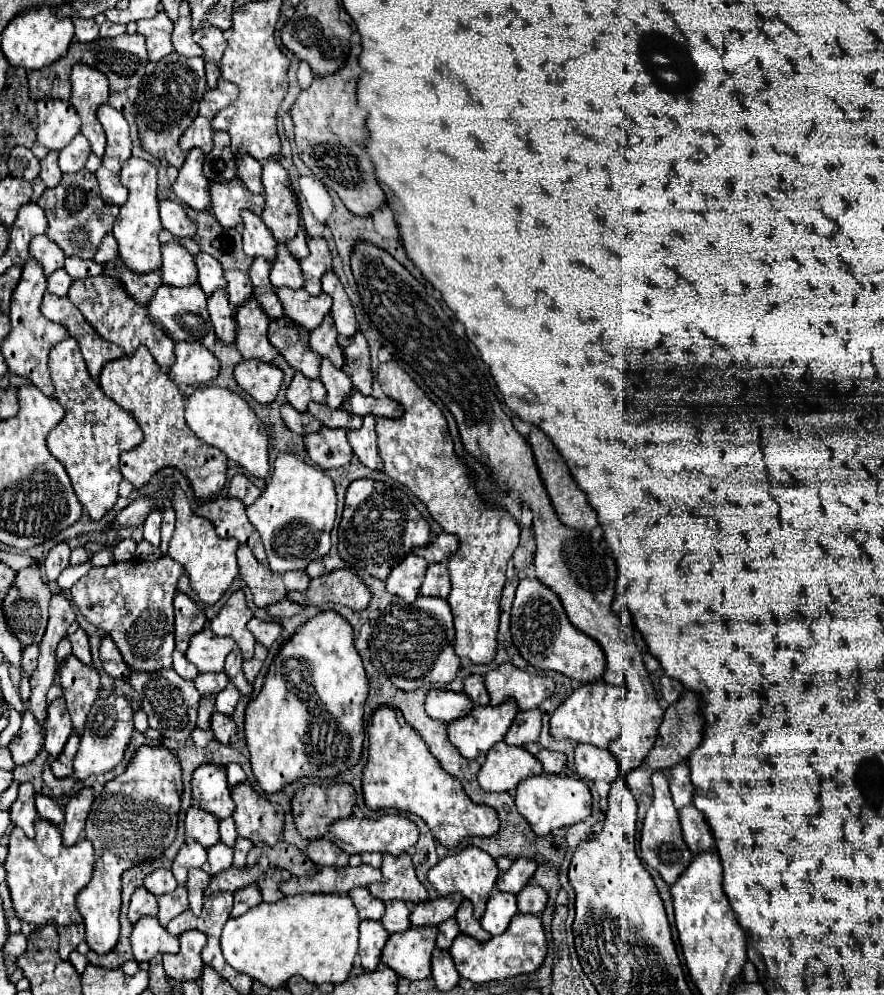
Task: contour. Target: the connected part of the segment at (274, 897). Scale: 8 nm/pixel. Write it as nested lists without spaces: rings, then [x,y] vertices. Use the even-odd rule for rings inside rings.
[[[263,875],[263,877],[257,881],[257,885],[259,885],[261,893],[263,893],[263,901],[279,901],[279,899],[283,897],[279,885],[277,885],[271,877],[267,877],[267,875]]]

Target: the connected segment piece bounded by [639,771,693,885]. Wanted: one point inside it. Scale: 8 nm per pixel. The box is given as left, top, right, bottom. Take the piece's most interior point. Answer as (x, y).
(662, 847)

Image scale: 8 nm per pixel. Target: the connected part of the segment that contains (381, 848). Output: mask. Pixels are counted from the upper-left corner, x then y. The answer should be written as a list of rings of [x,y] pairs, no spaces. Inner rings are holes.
[[[351,815],[347,819],[337,819],[329,833],[327,839],[331,839],[337,847],[345,849],[349,855],[355,853],[365,853],[365,851],[379,851],[379,853],[391,853],[391,855],[401,855],[405,851],[409,851],[417,839],[419,839],[419,829],[413,821],[401,817],[401,815],[383,815],[379,819],[369,819],[369,817],[357,817]]]

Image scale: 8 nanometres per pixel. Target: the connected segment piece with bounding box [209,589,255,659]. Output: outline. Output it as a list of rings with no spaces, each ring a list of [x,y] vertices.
[[[237,589],[229,597],[229,601],[223,605],[223,609],[217,613],[217,617],[213,617],[209,621],[209,625],[211,625],[213,633],[235,639],[235,643],[241,647],[243,659],[251,659],[253,645],[255,645],[255,637],[247,629],[247,623],[251,617],[253,617],[253,613],[249,611],[249,607],[245,603],[245,595],[241,589]]]

